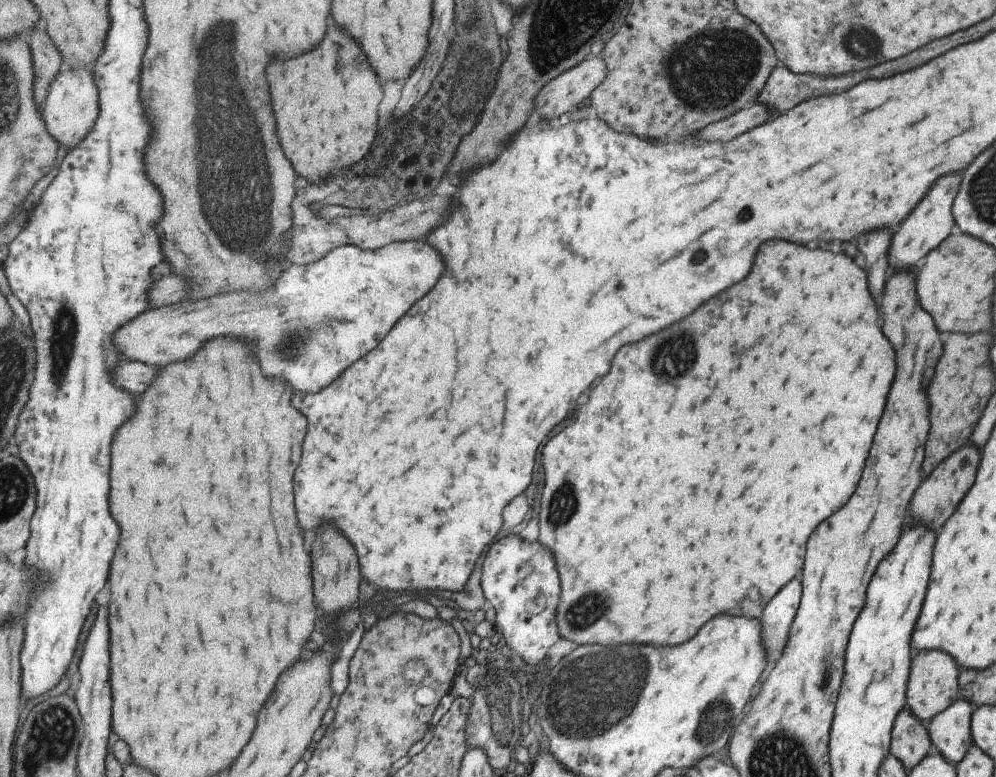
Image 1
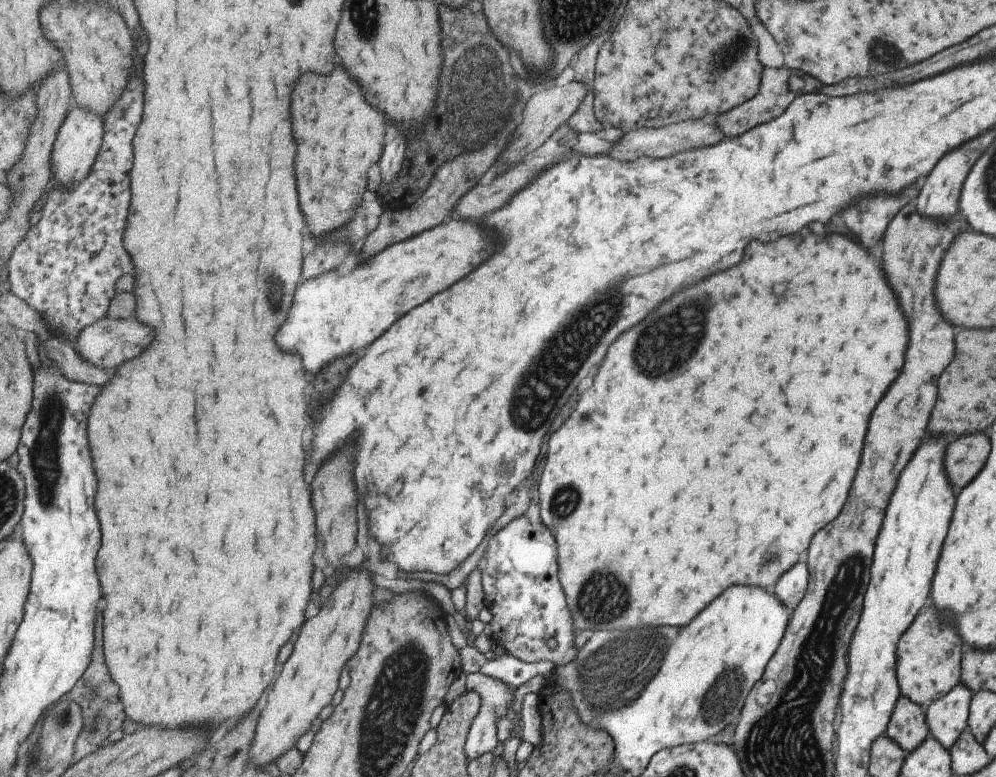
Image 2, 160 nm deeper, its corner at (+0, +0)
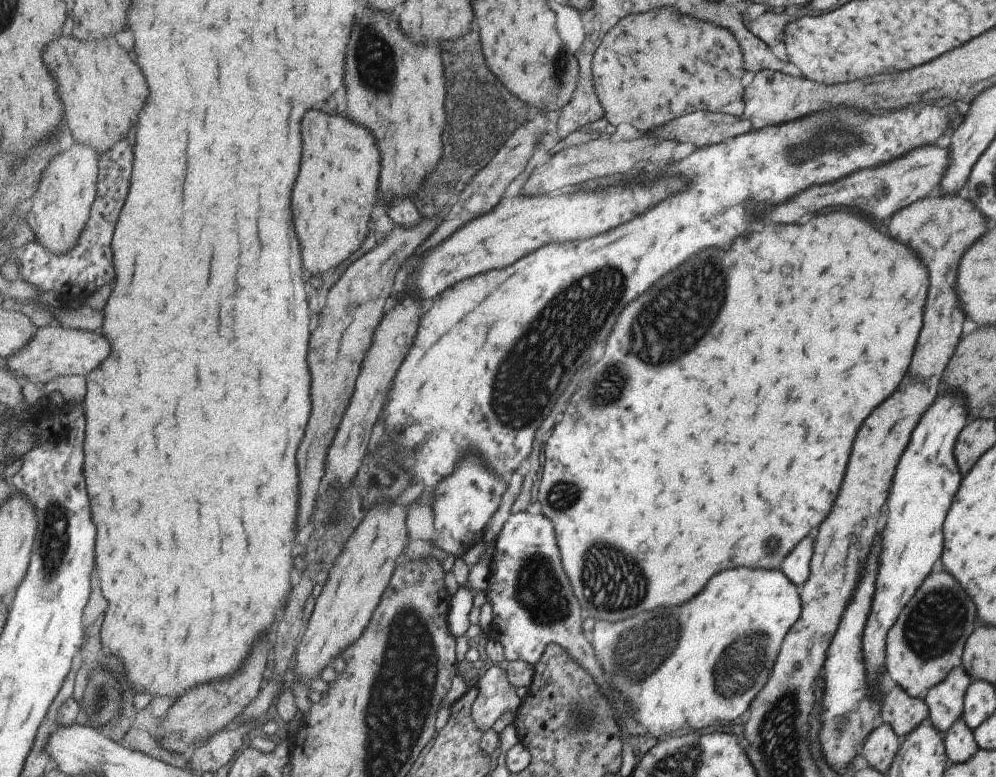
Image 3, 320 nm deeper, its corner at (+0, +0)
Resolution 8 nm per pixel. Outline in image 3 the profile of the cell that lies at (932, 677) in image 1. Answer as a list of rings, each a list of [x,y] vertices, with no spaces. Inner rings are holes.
[[[945,570],[931,572],[931,576],[925,576],[911,598],[901,607],[896,621],[886,634],[883,670],[909,696],[923,698],[925,692],[940,683],[952,668],[960,666],[964,642],[976,625],[975,608],[973,602],[969,602],[965,590],[955,584],[955,580]]]

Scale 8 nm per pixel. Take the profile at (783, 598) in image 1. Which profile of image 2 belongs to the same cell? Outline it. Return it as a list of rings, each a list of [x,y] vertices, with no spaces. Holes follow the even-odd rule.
[[[797,562],[771,588],[775,588],[773,594],[781,602],[785,602],[785,606],[791,610],[801,600],[805,592],[805,584],[807,584],[807,566],[805,562]]]

